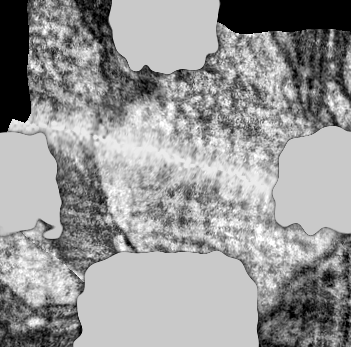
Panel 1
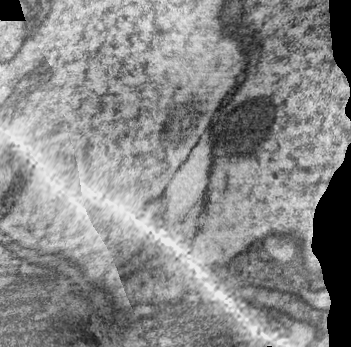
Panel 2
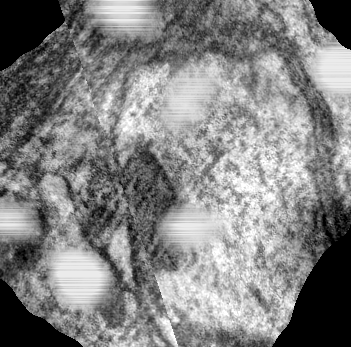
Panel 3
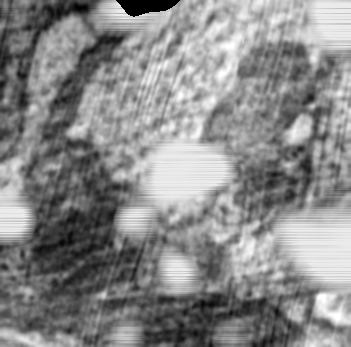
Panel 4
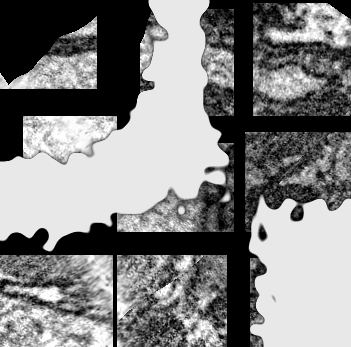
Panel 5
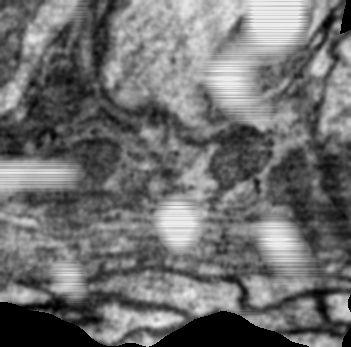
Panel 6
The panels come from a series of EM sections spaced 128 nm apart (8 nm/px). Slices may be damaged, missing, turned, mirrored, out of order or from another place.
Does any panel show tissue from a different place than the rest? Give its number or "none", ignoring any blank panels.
none

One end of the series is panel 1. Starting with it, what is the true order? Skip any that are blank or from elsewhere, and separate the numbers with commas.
1, 2, 3, 4, 5, 6

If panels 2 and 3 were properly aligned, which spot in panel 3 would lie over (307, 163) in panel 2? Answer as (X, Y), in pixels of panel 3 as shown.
(44, 299)

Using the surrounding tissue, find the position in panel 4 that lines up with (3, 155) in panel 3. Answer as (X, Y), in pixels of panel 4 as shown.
(275, 302)

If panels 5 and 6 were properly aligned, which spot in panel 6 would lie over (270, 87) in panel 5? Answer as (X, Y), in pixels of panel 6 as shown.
(5, 97)

